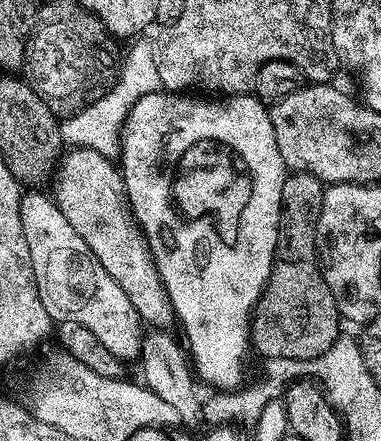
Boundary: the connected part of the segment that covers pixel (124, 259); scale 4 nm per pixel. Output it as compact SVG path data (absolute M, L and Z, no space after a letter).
M70 147L68 151L55 164L57 177L53 180L53 188L51 187L53 201L59 206L59 210L63 210L63 218L71 222L71 230L75 230L75 234L79 234L83 242L87 242L91 254L99 258L99 266L103 266L103 270L107 270L107 274L111 274L111 278L119 282L119 290L127 294L127 299L131 301L131 306L135 306L142 321L152 329L168 329L169 323L172 325L175 320L173 308L169 305L165 287L157 274L157 268L153 265L153 257L147 251L144 237L127 207L125 181L121 179L118 165L110 157L95 150Z

